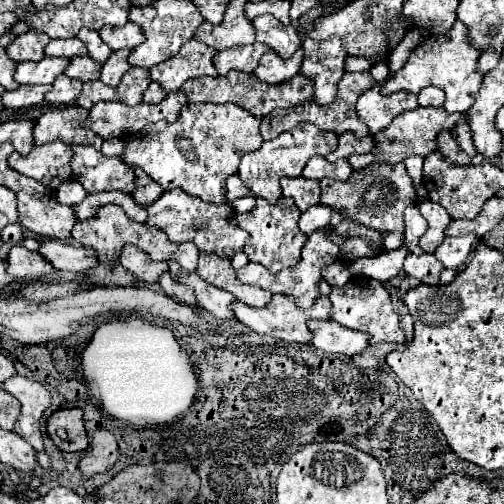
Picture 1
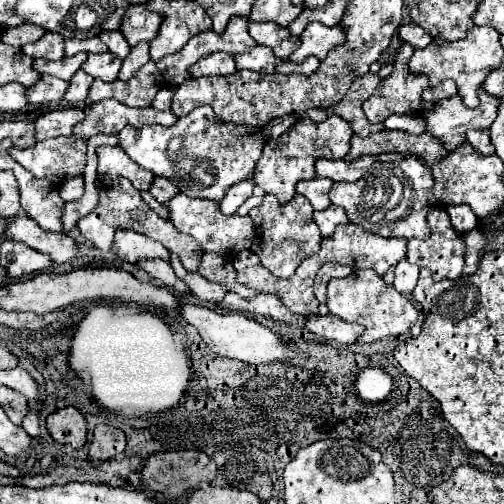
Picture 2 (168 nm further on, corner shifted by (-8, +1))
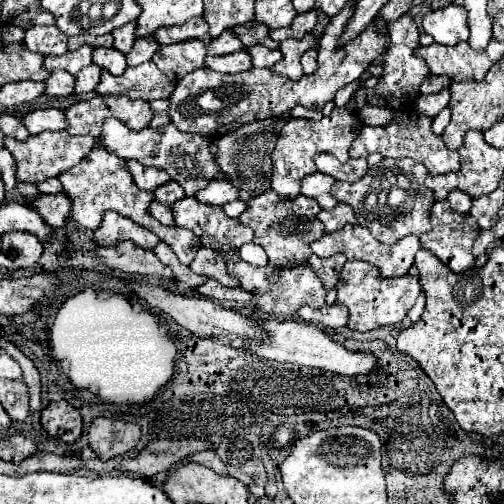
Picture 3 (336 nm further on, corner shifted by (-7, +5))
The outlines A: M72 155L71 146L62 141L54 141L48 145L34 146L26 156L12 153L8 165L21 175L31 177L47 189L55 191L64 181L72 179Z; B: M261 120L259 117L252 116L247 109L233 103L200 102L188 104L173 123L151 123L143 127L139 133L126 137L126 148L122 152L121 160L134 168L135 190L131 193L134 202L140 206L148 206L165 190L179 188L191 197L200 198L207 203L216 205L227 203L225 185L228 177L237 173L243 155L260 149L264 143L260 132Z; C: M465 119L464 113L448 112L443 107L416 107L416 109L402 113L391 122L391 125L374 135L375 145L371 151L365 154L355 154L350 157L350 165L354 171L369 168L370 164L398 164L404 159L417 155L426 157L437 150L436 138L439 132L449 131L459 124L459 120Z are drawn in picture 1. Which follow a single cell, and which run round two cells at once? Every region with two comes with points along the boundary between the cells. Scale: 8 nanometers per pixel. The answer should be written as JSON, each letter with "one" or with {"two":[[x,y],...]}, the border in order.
{"A":"one","B":{"two":[[134,168],[141,168],[164,190]]},"C":"one"}

